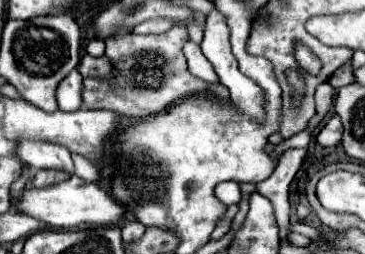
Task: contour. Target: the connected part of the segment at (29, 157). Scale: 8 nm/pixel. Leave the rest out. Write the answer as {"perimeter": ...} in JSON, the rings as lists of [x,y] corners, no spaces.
{"perimeter":[[[24,141],[18,147],[18,157],[36,171],[56,169],[56,171],[74,173],[74,163],[72,163],[70,151],[66,151],[66,147],[58,147],[54,143]]]}

